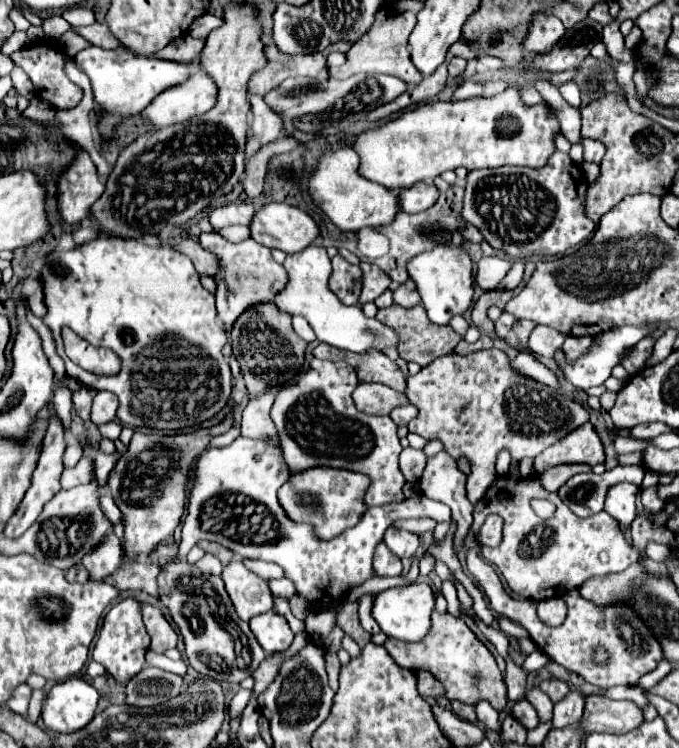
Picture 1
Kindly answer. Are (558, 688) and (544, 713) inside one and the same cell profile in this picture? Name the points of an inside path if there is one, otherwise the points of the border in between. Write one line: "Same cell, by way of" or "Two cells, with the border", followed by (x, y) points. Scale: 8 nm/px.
Two cells, with the border (539, 686), (539, 688), (544, 693), (546, 693), (548, 697), (550, 697), (553, 704)

